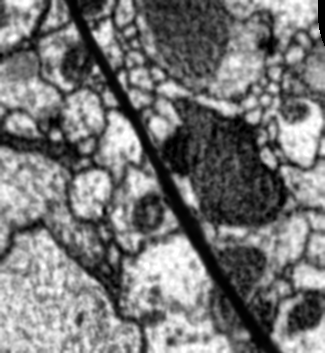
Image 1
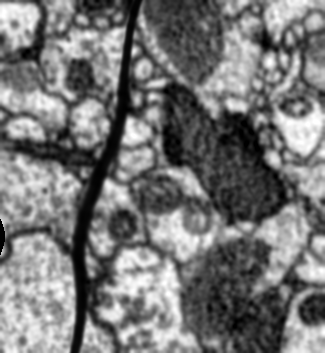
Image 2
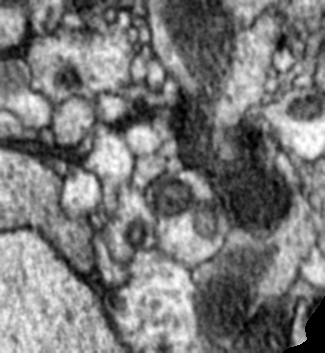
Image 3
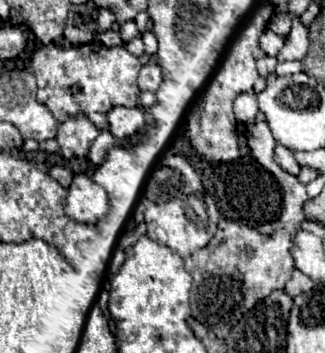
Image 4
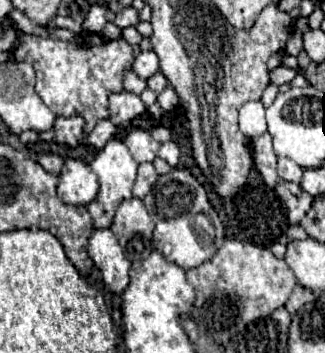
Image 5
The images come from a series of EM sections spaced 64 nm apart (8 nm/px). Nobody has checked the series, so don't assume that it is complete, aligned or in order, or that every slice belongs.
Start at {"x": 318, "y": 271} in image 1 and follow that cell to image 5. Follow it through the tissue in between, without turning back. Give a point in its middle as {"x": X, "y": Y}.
{"x": 310, "y": 261}

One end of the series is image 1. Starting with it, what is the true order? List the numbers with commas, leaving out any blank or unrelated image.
1, 2, 3, 4, 5

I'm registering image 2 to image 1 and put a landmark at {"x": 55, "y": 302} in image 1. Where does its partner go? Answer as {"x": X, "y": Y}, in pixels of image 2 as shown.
{"x": 54, "y": 310}

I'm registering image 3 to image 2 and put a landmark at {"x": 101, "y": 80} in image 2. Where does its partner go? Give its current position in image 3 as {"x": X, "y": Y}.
{"x": 88, "y": 78}

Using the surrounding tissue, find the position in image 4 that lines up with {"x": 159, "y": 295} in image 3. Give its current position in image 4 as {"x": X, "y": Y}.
{"x": 153, "y": 283}

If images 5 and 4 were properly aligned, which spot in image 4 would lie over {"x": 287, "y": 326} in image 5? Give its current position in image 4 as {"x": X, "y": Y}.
{"x": 285, "y": 316}

